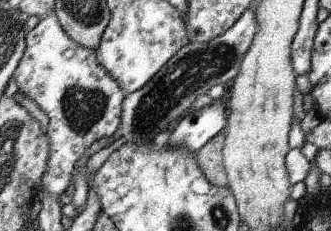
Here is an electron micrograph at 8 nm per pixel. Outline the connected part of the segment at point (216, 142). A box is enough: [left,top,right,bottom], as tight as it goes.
[196,129,227,187]

